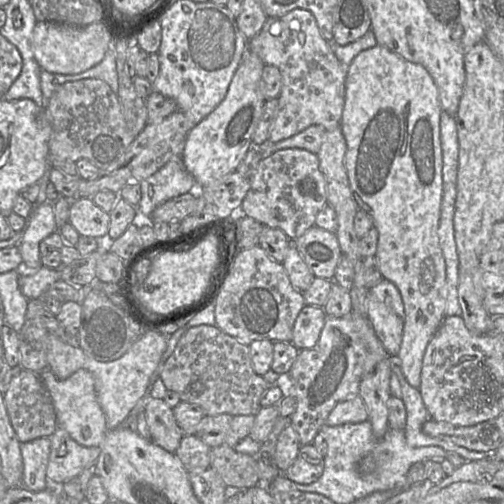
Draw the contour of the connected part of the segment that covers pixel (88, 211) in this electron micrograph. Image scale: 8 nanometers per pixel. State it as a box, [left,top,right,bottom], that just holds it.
[69,197,110,240]

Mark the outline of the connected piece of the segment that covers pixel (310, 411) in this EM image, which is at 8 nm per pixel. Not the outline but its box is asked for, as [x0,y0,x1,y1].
[288,311,388,444]

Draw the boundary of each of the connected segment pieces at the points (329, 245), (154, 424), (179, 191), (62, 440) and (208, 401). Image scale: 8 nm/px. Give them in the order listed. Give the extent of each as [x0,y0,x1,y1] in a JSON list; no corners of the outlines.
[[295,226,342,280],[144,398,185,453],[136,153,198,216],[46,428,101,484],[159,325,270,416]]

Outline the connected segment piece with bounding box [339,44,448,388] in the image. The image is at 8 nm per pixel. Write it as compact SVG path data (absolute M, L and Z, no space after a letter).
M377 44L361 51L347 67L345 103L339 126L347 146L344 165L358 207L372 218L373 226L378 230L375 257L382 278L397 286L403 300L403 336L394 362L399 363L407 382L414 388L421 384L422 361L427 345L446 317L446 262L438 237L443 193L442 111L437 86L428 71L384 46Z

